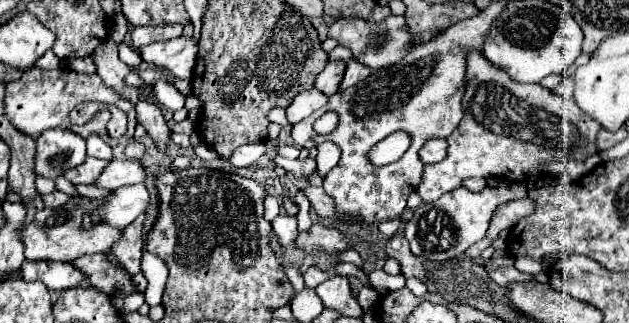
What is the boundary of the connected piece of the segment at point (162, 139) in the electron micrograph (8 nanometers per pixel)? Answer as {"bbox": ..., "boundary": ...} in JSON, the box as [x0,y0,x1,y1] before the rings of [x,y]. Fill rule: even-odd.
{"bbox":[136,97,170,149],"boundary":[[[140,97],[140,101],[136,103],[136,117],[138,117],[138,123],[146,127],[148,135],[156,141],[160,149],[164,149],[170,143],[170,129],[162,119],[162,109],[158,103],[146,97]]]}

